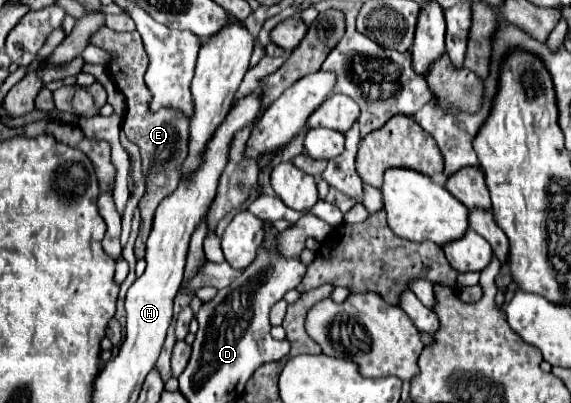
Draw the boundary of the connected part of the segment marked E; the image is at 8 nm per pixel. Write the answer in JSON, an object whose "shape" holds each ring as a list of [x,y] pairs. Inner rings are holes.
{"shape":[[[100,27],[96,33],[92,33],[90,43],[102,47],[102,49],[110,49],[116,53],[116,59],[110,63],[110,75],[116,83],[116,87],[124,93],[126,97],[126,115],[124,115],[124,133],[126,137],[138,145],[140,149],[140,157],[142,157],[142,173],[146,179],[146,193],[138,203],[138,209],[142,213],[142,225],[140,225],[140,233],[138,239],[134,243],[134,255],[136,259],[144,259],[144,245],[148,239],[148,233],[152,229],[152,219],[154,219],[154,211],[158,207],[158,203],[170,195],[182,175],[182,165],[188,157],[188,141],[190,141],[190,121],[182,115],[176,113],[174,109],[160,109],[158,113],[154,113],[150,109],[150,93],[148,87],[144,83],[144,73],[148,67],[148,55],[144,51],[142,45],[142,37],[138,31],[132,33],[116,33],[108,27]]]}

